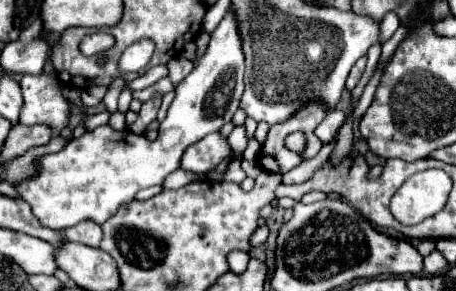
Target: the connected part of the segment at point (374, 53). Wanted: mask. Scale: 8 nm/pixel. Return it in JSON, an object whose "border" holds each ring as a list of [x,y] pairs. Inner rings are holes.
{"border":[[[380,44],[372,45],[372,47],[370,47],[370,49],[368,50],[368,53],[367,53],[368,59],[367,59],[367,65],[366,65],[365,71],[359,83],[357,84],[355,89],[351,92],[351,94],[354,94],[353,108],[356,108],[356,106],[358,105],[358,102],[362,96],[365,86],[368,84],[368,82],[372,78],[376,65],[380,58],[380,55],[381,55]]]}

